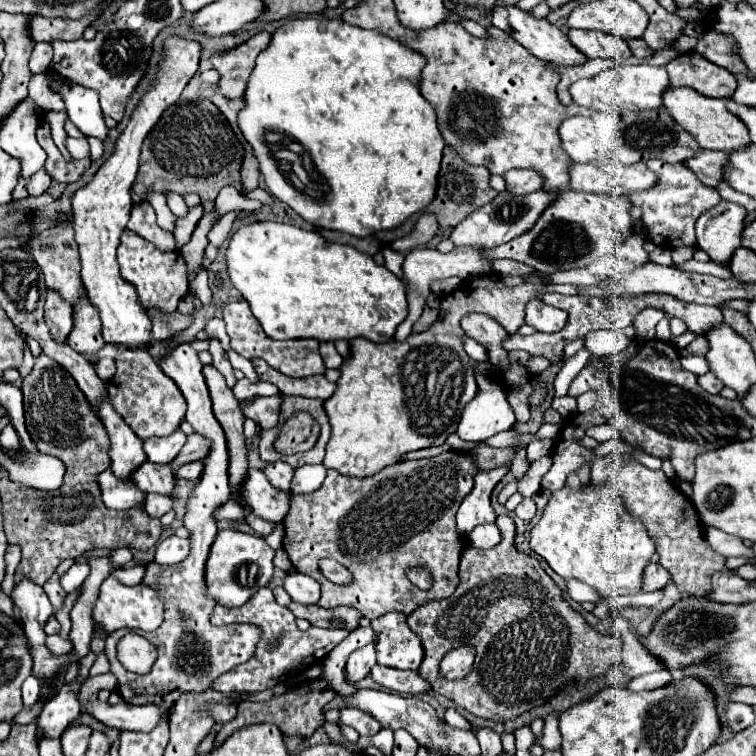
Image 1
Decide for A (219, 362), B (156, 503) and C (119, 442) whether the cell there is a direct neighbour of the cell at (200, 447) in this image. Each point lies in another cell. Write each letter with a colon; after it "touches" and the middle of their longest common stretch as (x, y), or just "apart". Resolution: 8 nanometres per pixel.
A: apart
B: apart
C: apart

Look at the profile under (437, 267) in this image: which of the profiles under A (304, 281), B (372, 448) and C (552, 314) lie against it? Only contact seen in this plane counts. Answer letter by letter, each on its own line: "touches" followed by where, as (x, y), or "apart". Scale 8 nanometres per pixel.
A: touches (407, 304)
B: touches (403, 339)
C: apart

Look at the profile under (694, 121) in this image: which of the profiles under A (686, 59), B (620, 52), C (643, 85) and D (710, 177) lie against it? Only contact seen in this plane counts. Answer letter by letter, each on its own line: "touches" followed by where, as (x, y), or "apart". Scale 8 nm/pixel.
A: touches (697, 91)
B: apart
C: touches (662, 96)
D: touches (714, 149)

